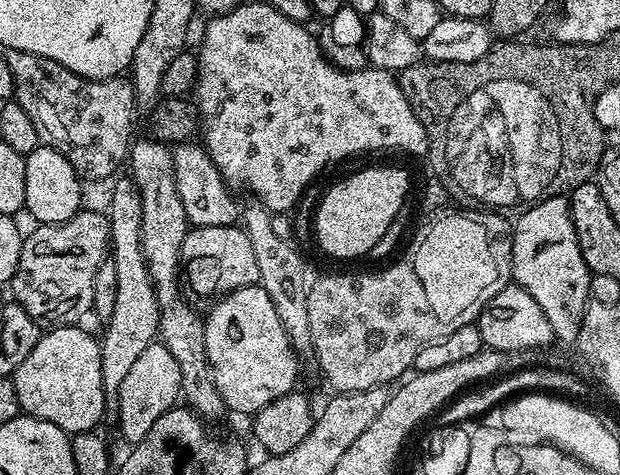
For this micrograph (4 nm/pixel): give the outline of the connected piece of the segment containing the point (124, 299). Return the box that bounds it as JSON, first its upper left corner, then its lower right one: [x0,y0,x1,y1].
[99,177,159,400]

